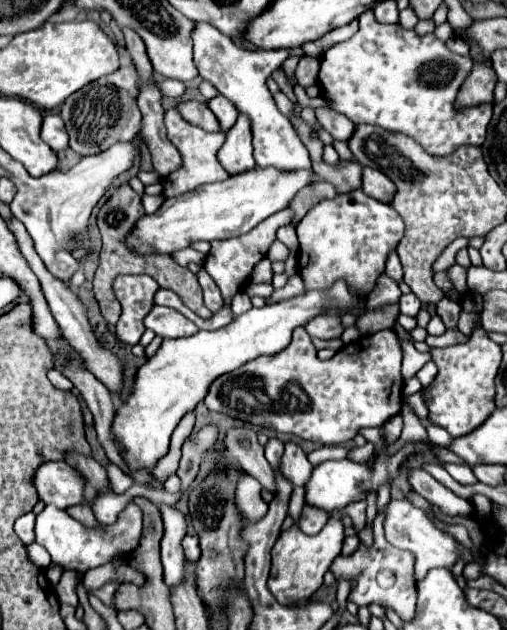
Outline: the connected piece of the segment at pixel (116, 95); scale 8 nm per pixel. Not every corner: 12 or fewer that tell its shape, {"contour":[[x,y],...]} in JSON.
{"contour":[[135,67],[75,91],[61,117],[79,155],[141,129]]}

